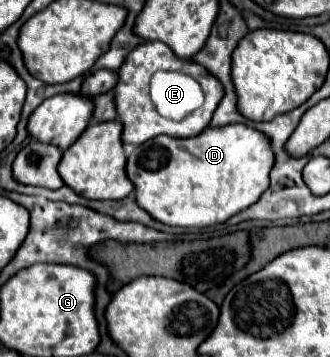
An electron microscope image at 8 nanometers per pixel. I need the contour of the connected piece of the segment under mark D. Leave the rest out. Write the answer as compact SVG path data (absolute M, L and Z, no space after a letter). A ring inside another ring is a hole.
M226 124L212 128L208 126L202 134L194 138L172 138L156 136L132 150L128 156L128 178L136 186L138 204L150 212L152 218L168 226L202 228L226 222L234 214L252 206L270 186L270 170L276 162L274 150L266 134L246 126L246 124Z

